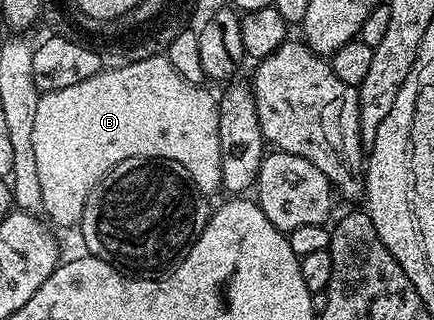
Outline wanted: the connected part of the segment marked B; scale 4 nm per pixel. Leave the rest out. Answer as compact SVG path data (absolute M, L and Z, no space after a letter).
M154 52L150 55L152 55L151 58L138 58L135 62L126 62L123 66L112 67L111 70L103 68L98 73L92 73L88 79L80 80L78 84L71 84L66 88L60 88L58 91L48 91L39 97L36 104L36 121L34 121L32 149L36 151L36 169L40 175L40 193L44 196L42 210L45 217L55 227L77 227L82 221L82 213L86 207L88 196L97 188L100 180L109 170L116 168L116 164L120 164L129 158L163 158L164 160L172 160L176 164L180 164L184 168L184 172L188 172L188 176L194 181L196 188L202 194L213 196L214 193L219 193L222 190L218 98L215 95L210 95L205 90L205 85L184 80L184 76L180 76L180 72L176 72L176 68L172 68L172 64L166 59L165 53Z

